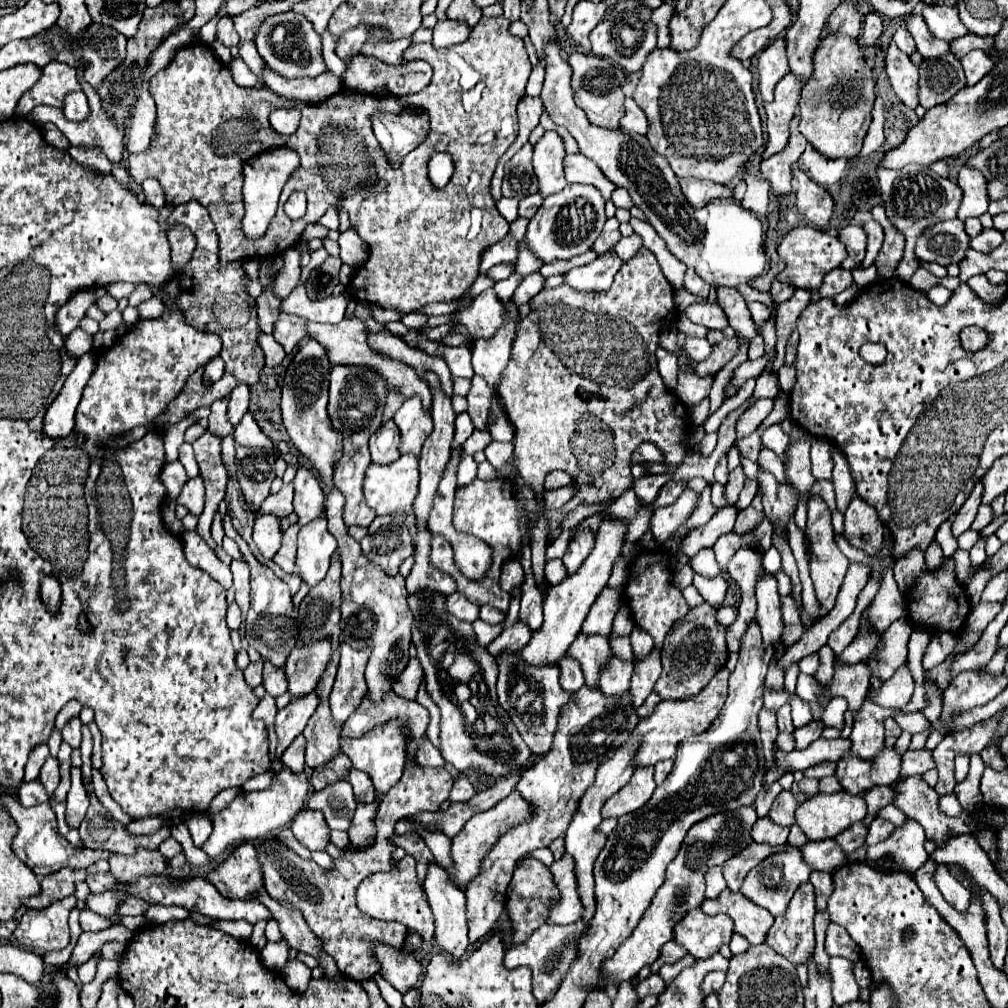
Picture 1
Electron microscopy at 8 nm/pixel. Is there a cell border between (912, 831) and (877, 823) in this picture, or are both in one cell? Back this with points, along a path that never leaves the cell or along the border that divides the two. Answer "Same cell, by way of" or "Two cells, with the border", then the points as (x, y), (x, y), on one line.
Two cells, with the border (869, 847), (873, 846), (874, 844), (879, 844), (880, 842), (886, 840), (886, 838), (889, 838), (889, 835), (894, 831), (895, 827)

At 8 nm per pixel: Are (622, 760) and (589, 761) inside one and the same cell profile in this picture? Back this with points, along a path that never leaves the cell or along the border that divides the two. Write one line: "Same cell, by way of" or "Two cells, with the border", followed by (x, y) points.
Two cells, with the border (580, 800), (584, 792), (594, 783), (599, 767), (612, 758), (616, 750), (619, 750), (620, 746), (625, 745), (625, 741), (629, 741), (632, 738)

